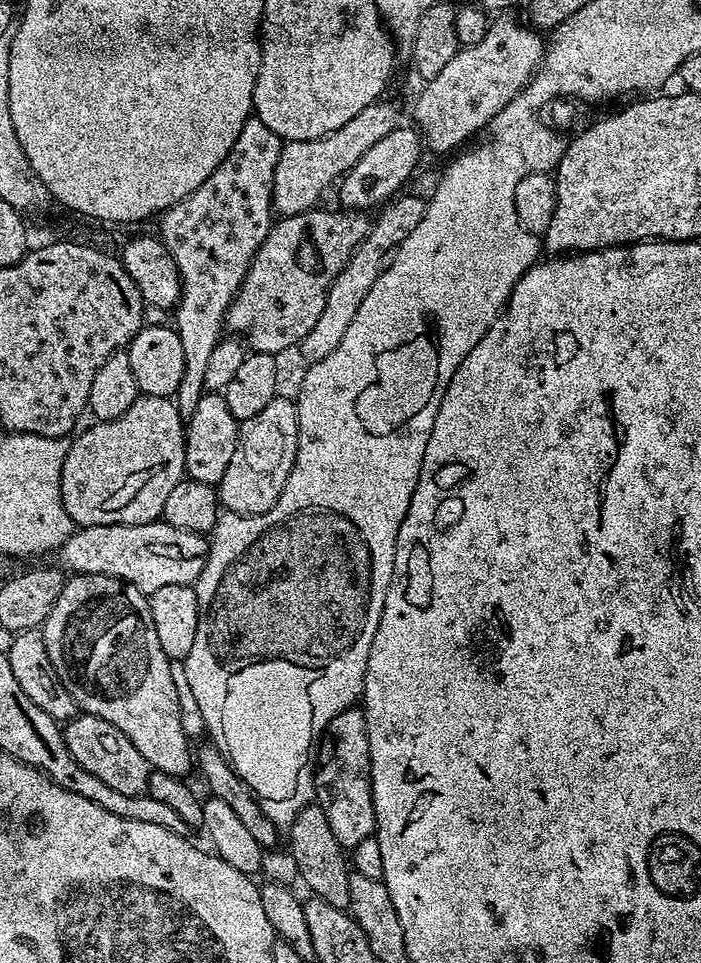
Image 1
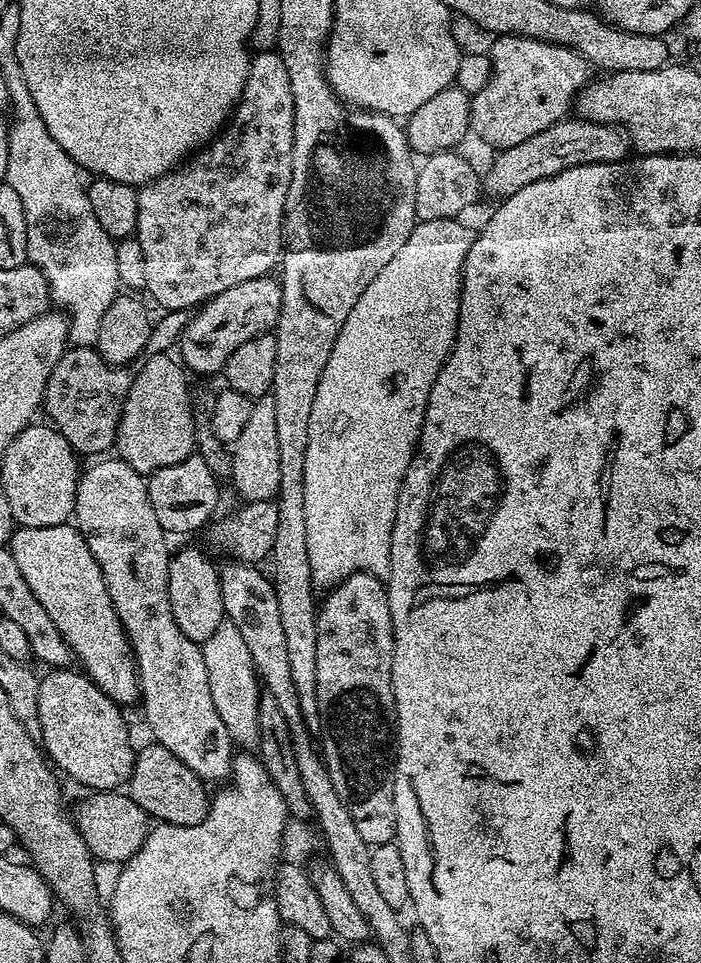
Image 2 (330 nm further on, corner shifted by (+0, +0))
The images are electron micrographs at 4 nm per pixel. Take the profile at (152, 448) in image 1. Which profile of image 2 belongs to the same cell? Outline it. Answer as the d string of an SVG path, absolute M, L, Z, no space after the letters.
M168 354L149 355L139 365L141 368L135 369L130 394L126 394L118 422L115 455L141 474L174 466L197 451L196 420L192 417L192 396L188 393L190 376L179 359L170 357Z

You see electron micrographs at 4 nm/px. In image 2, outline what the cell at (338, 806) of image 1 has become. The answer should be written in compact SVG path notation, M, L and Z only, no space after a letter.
M355 572L336 585L319 605L317 620L317 704L323 724L322 757L334 778L338 798L346 802L354 827L369 846L390 844L396 839L394 810L394 774L396 773L396 703L392 689L392 615L388 589L379 575Z

